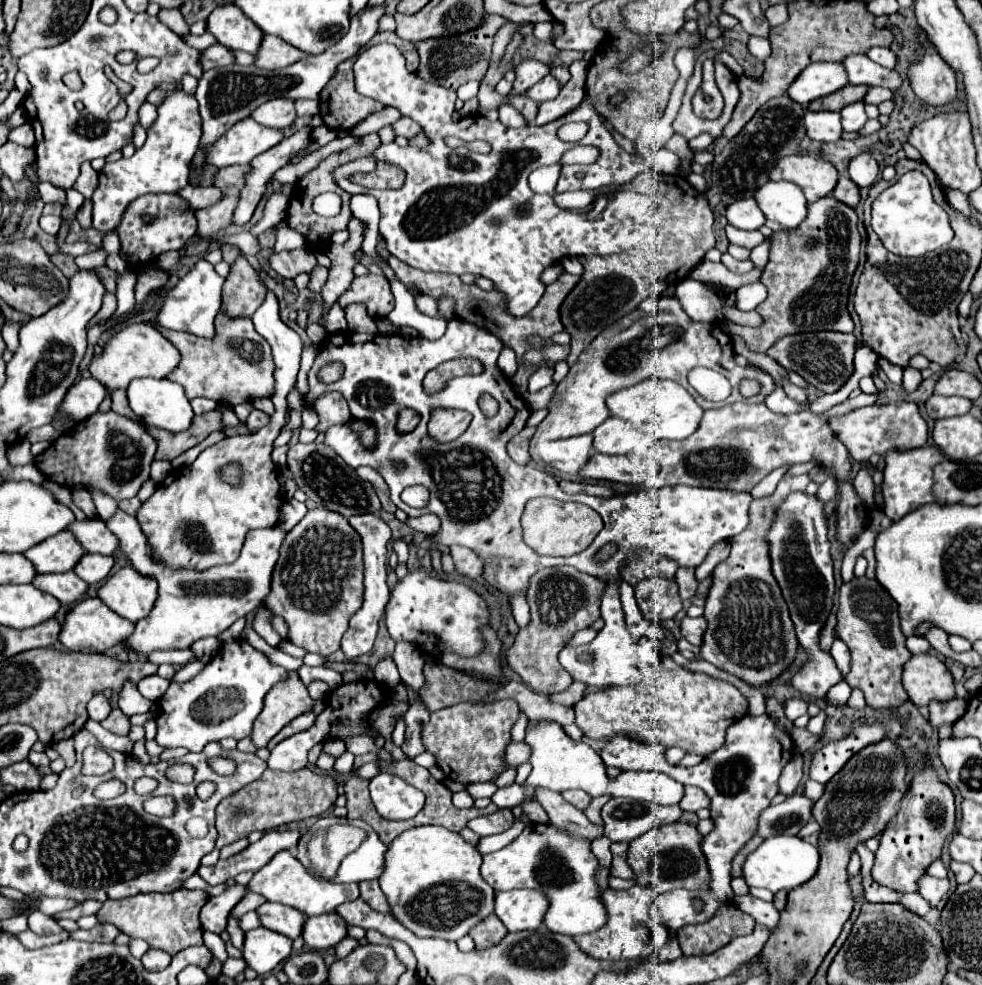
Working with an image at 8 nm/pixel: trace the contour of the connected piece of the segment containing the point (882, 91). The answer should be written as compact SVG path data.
M870 88L868 94L864 96L864 102L866 104L880 104L884 100L890 100L892 98L892 92L886 90L886 88Z

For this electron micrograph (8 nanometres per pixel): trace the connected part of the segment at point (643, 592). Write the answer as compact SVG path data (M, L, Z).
M662 576L648 578L634 588L634 594L642 616L652 622L670 620L682 610L680 598L676 598L674 580L666 580Z

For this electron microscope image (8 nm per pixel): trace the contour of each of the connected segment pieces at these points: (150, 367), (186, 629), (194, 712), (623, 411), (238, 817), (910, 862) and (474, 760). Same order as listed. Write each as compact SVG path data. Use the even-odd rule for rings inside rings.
M128 324L124 328L118 328L110 336L110 340L102 346L102 352L98 356L94 356L94 360L90 364L92 378L102 382L108 390L104 402L100 404L100 410L108 412L112 406L112 392L126 388L130 384L130 380L142 378L142 376L164 378L166 374L170 374L176 368L178 362L180 362L178 350L160 332L156 332L154 326L150 326L150 324Z
M118 510L106 526L112 534L116 534L118 548L132 560L134 570L158 582L158 598L154 608L146 618L136 622L134 634L122 642L126 650L140 656L148 656L154 650L190 648L202 638L220 636L238 618L256 610L270 592L270 576L278 560L278 548L286 534L276 526L252 530L246 536L240 558L232 564L214 566L210 570L166 570L166 566L158 566L158 562L150 558L150 546L146 546L146 536L134 516Z
M234 640L230 644L222 644L222 650L218 652L218 656L212 658L202 668L202 672L198 676L194 676L188 682L170 682L166 694L160 698L162 714L158 714L158 718L156 718L156 724L158 724L156 742L162 748L180 748L182 746L190 752L200 752L212 740L222 740L222 738L228 738L228 736L234 736L236 740L240 740L240 738L244 738L252 732L252 722L260 714L262 700L268 694L268 690L274 684L284 682L288 676L290 676L290 672L286 668L272 664L260 650L252 648L244 640ZM222 692L226 694L224 702L218 700Z
M648 378L644 382L638 382L630 388L622 388L606 398L608 410L612 416L618 416L630 424L634 424L636 430L658 434L658 438L666 440L684 440L688 438L700 424L702 408L696 404L696 400L684 390L678 382L662 380L662 378Z
M266 768L258 782L244 786L238 794L230 794L216 808L216 830L218 840L216 848L222 848L234 840L246 838L254 830L266 832L274 826L274 822L300 822L312 816L324 814L338 796L338 782L330 774L316 774L310 768L294 770L294 772L278 772Z
M924 758L922 772L912 778L908 792L900 802L900 810L894 824L888 826L880 836L880 846L876 850L876 860L872 868L872 878L900 894L918 892L918 880L926 874L928 866L942 856L946 838L956 832L956 808L954 794L948 784L944 784L932 764Z
M498 700L492 704L456 704L432 712L430 720L422 728L422 740L426 752L436 756L438 768L446 778L472 784L494 782L510 766L506 764L506 746L512 742L512 726L518 720L518 704L514 700Z

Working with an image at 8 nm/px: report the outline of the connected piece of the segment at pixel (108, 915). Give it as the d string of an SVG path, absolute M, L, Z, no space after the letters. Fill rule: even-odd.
M186 888L168 894L138 894L122 900L106 900L96 912L96 918L114 924L120 932L128 934L130 938L146 940L150 948L158 948L174 956L188 946L202 944L202 926L198 920L198 912L206 904L206 900L206 892Z

